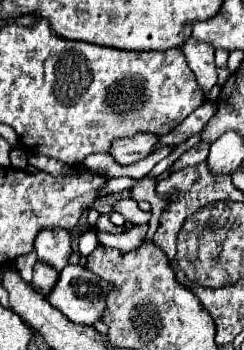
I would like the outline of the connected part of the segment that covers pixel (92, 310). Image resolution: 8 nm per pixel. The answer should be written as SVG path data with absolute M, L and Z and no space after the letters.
M67 265L57 281L59 283L55 283L47 295L47 301L55 309L73 323L93 325L95 321L101 321L105 297L111 291L111 285L105 285L105 281L81 265Z

